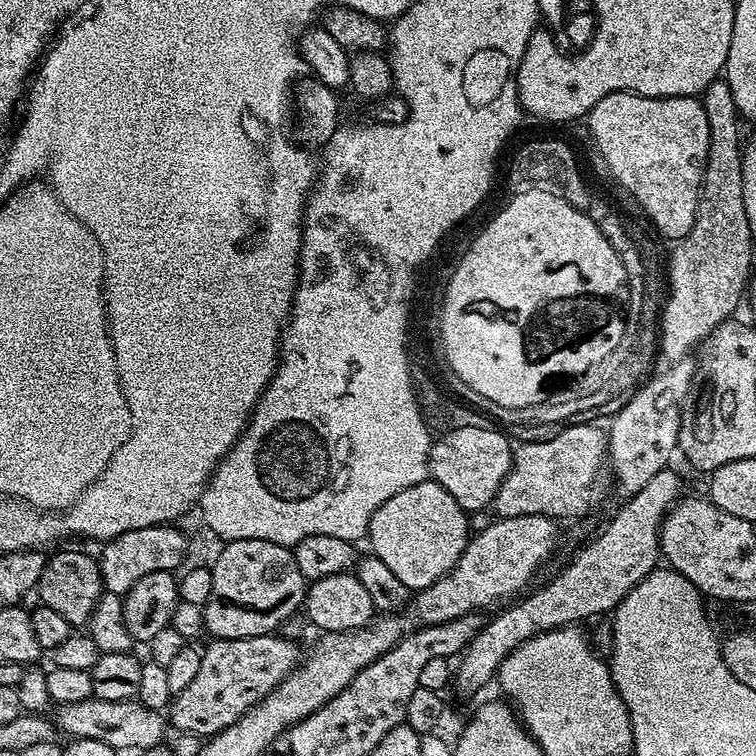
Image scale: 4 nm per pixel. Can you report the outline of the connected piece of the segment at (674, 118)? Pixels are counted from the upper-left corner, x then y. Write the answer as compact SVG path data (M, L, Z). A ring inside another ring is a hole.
M615 92L590 109L586 131L596 136L607 162L635 190L638 202L653 211L654 226L665 241L678 242L690 234L710 150L710 126L697 97L650 98Z

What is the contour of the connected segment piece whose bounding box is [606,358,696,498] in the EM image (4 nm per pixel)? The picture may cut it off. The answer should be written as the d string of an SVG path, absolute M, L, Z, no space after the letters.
M685 358L669 363L665 372L657 371L655 375L644 381L629 401L626 402L615 415L611 417L612 425L607 425L607 463L612 466L612 472L616 475L616 488L621 492L621 497L627 498L638 494L654 474L669 467L678 452L680 442L680 413L686 397L692 391L692 381L696 375L696 364L691 359Z

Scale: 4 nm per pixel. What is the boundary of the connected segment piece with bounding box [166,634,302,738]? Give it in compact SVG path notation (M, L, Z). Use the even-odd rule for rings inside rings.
M269 634L237 640L213 639L212 645L201 651L202 662L198 665L198 675L190 686L172 697L166 712L166 720L173 724L176 732L198 734L205 738L217 736L226 726L234 726L242 718L271 694L302 659L302 648L295 639L283 634Z

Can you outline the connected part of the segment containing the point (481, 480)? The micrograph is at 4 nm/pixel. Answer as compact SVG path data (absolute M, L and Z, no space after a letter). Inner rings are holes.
M466 426L462 430L443 433L428 451L428 470L431 479L437 480L458 502L458 506L462 506L469 514L475 514L479 508L487 509L493 503L499 487L512 469L513 445L508 445L507 438L502 433L495 432L494 428Z

